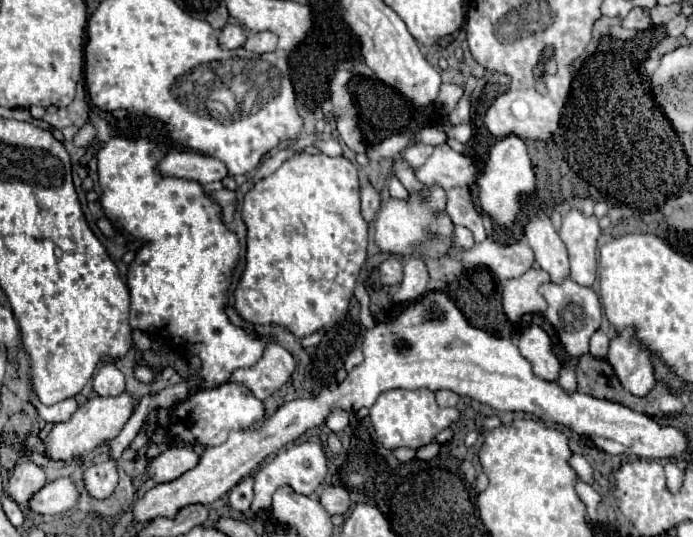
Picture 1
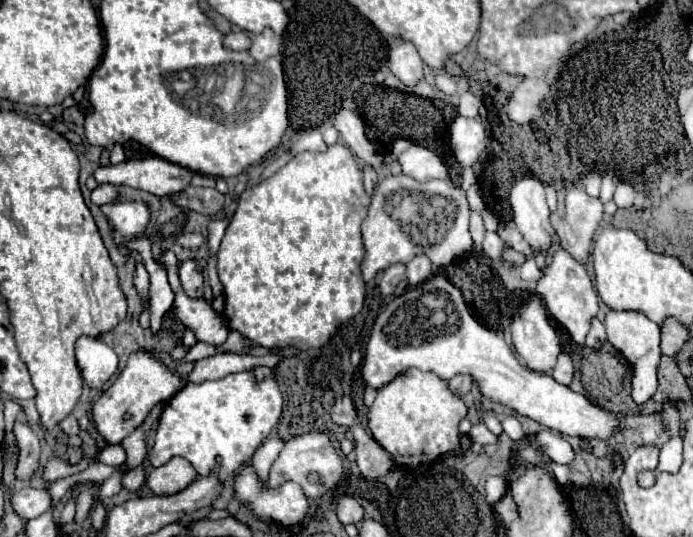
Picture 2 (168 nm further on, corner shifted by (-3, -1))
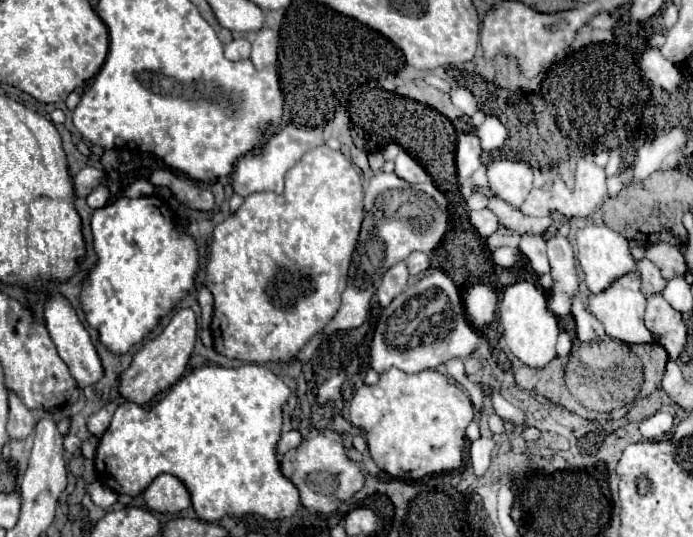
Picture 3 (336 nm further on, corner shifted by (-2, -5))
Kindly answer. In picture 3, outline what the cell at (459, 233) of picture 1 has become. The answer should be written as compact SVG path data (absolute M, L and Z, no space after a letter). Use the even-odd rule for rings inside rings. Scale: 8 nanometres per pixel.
M488 209L470 211L470 223L480 233L480 237L484 237L484 239L488 239L498 229L498 219Z

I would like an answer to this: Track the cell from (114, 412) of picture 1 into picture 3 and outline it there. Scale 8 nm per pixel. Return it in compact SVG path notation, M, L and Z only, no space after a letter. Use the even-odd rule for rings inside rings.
M192 309L176 311L174 317L170 319L170 323L166 325L166 329L158 337L150 339L140 351L134 353L130 367L120 375L120 385L118 385L120 397L130 403L148 403L158 393L172 387L172 383L176 383L186 369L194 341L196 341L194 311Z

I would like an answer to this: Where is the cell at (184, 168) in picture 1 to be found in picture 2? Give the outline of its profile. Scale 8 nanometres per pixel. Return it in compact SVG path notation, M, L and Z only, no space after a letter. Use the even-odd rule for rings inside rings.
M147 157L139 161L99 167L93 177L97 179L97 183L129 185L163 197L175 191L183 191L189 185L193 173L181 165L169 163L167 159Z

